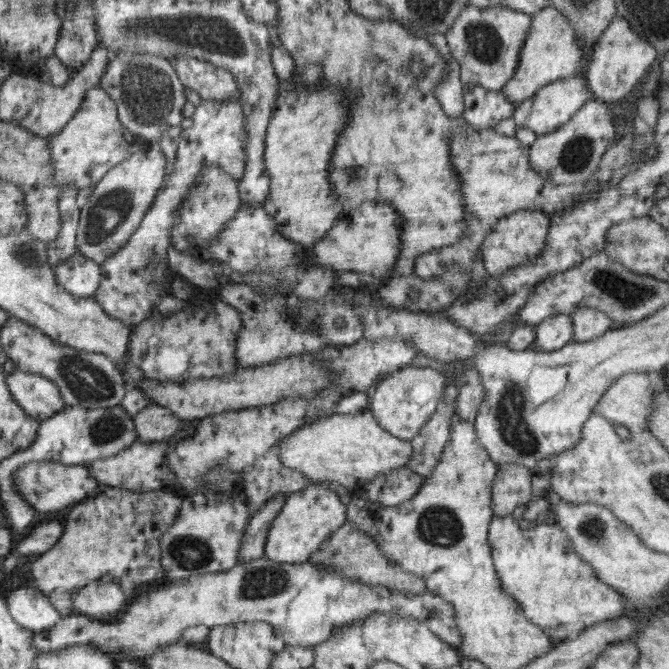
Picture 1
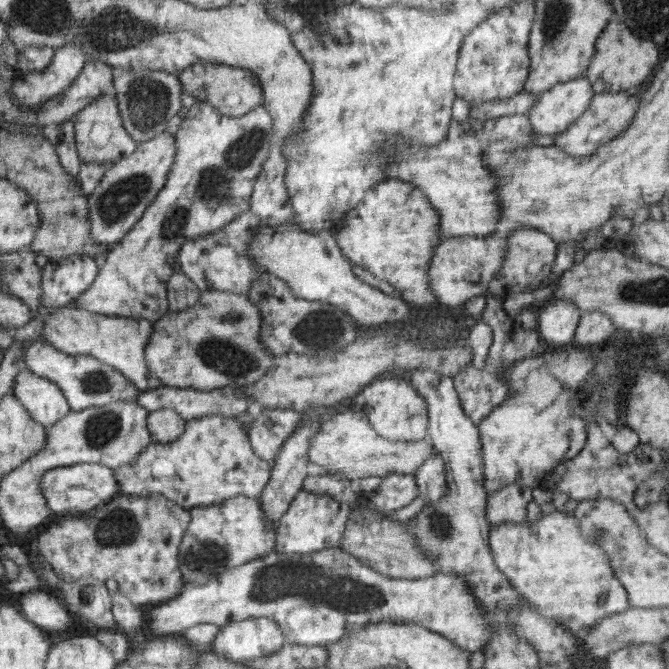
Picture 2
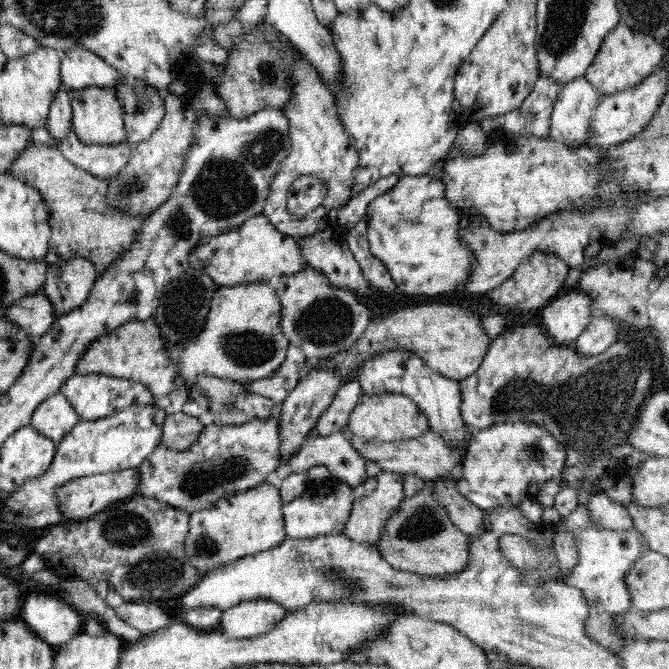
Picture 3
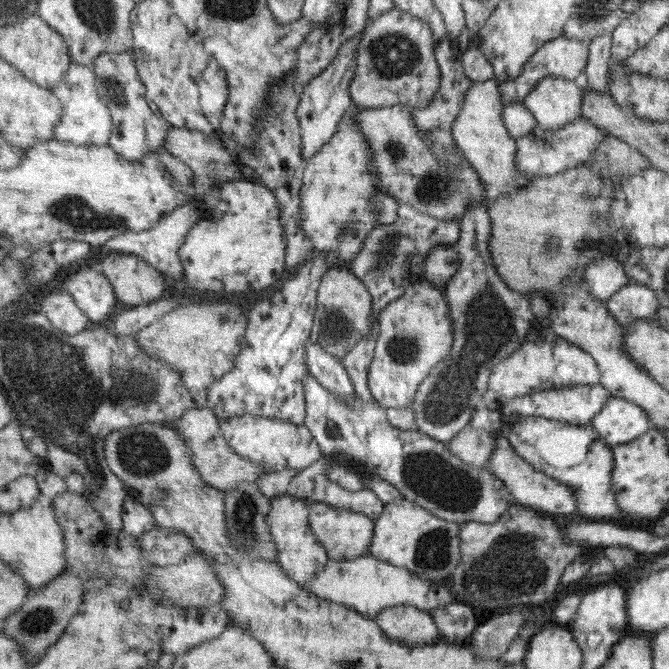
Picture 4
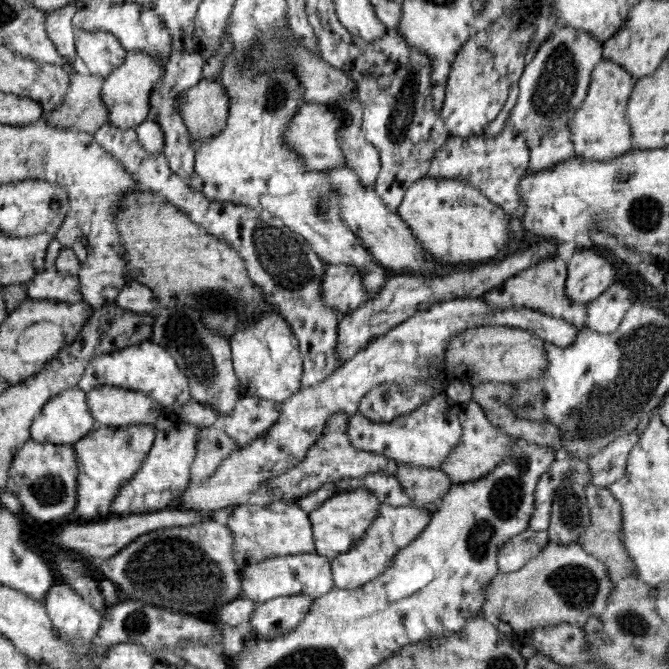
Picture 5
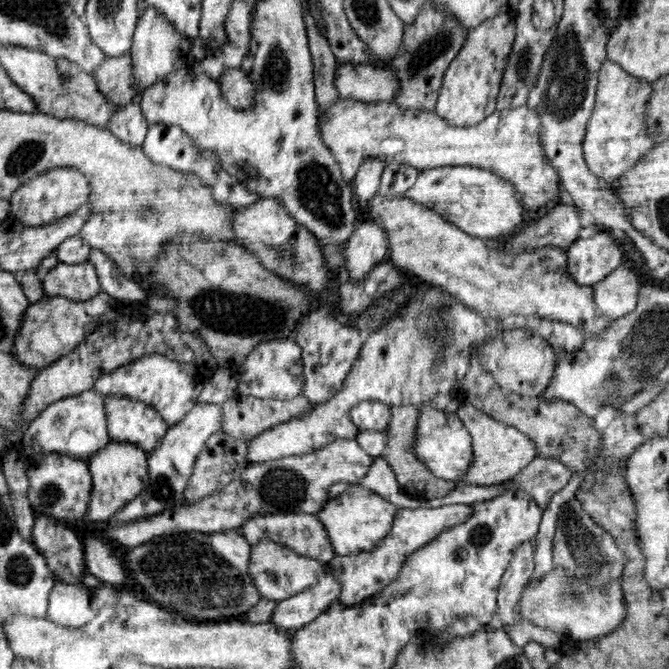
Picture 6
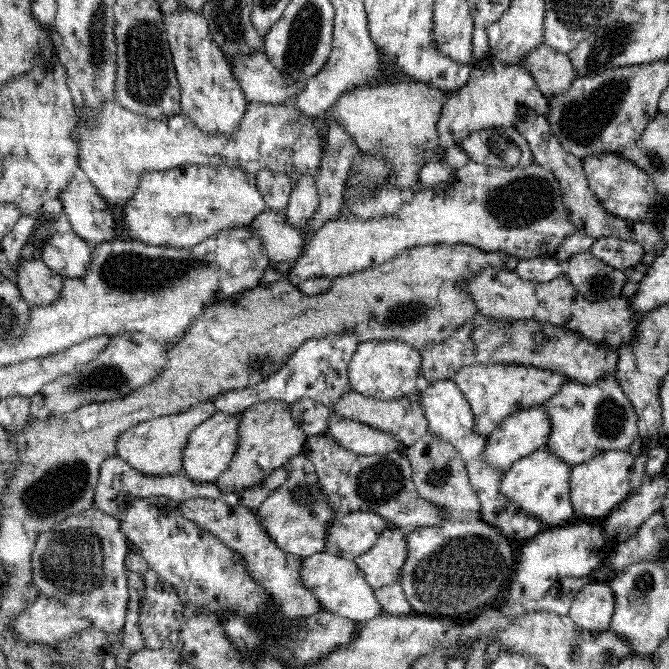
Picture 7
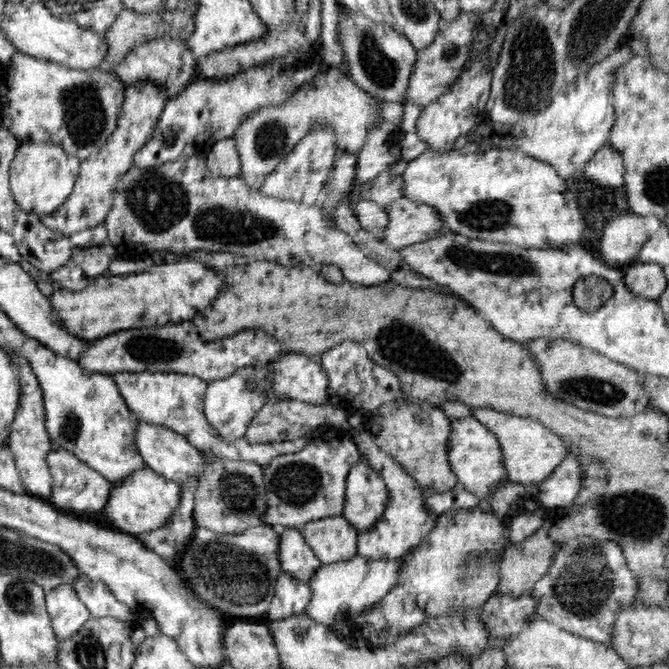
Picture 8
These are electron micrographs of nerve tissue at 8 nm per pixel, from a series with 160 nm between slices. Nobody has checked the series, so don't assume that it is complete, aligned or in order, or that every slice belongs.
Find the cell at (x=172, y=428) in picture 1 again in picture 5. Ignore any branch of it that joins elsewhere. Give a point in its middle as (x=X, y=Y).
(x=213, y=445)

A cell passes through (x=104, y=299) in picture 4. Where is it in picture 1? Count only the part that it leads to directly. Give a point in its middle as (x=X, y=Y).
(x=553, y=333)

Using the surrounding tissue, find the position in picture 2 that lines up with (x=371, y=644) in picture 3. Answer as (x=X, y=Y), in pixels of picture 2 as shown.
(x=376, y=654)

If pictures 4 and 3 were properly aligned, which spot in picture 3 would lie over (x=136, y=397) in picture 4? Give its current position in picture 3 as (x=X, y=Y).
(x=524, y=405)

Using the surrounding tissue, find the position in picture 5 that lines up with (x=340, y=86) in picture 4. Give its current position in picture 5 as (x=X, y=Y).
(x=325, y=83)

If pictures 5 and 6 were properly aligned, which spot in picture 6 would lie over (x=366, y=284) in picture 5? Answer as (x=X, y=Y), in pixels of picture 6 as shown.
(x=366, y=275)

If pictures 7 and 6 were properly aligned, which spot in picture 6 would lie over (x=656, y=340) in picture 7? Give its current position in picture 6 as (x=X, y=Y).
(x=19, y=341)

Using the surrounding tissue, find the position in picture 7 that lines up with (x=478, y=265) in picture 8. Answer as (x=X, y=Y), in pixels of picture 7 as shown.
(x=190, y=272)

